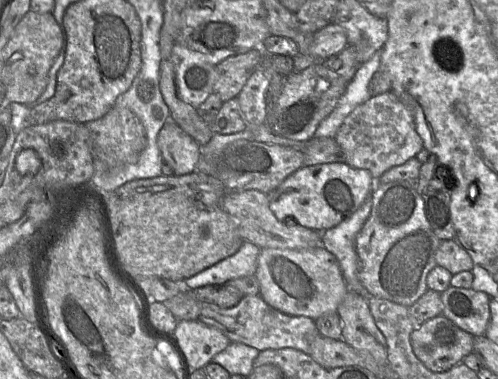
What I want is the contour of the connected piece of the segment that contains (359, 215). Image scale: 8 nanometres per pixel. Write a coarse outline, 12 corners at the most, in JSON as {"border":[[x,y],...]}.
{"border":[[368,197],[349,218],[321,233],[349,290],[369,295],[359,279],[355,239],[369,217]]}

